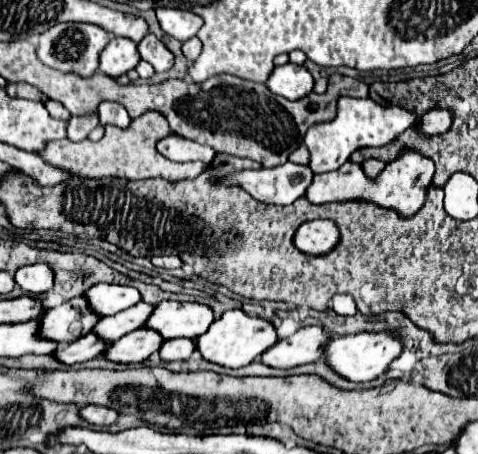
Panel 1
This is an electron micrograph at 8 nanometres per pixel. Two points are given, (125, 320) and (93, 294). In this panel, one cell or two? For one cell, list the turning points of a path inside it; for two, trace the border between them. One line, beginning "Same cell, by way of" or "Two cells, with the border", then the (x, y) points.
Two cells, with the border (98, 319), (116, 315), (116, 313), (125, 311), (142, 300)

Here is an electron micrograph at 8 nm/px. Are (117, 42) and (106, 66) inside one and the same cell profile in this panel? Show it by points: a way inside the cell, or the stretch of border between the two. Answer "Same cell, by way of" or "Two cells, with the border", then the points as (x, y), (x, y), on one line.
Same cell, by way of (111, 53)

